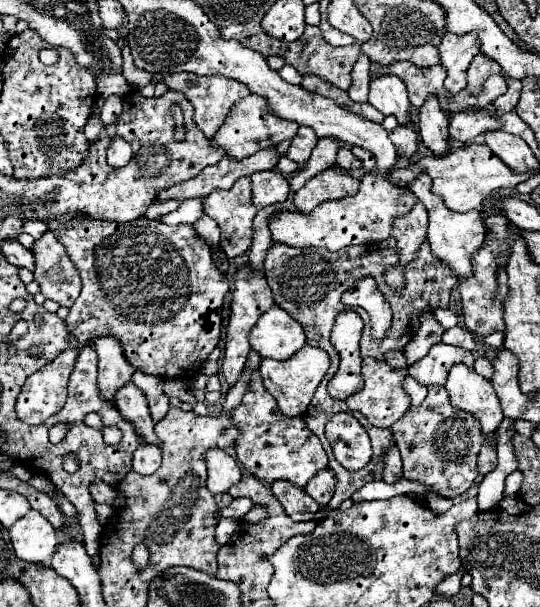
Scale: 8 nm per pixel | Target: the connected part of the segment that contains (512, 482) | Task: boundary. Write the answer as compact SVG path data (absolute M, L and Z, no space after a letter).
M513 471L513 473L509 473L507 479L505 479L505 491L503 491L503 495L505 495L505 497L515 497L515 495L519 493L519 485L521 485L521 481L523 481L521 471Z

